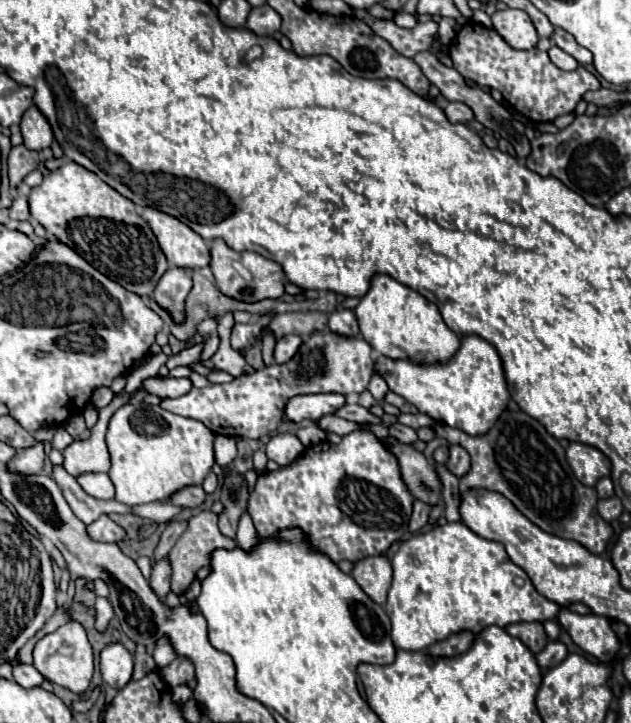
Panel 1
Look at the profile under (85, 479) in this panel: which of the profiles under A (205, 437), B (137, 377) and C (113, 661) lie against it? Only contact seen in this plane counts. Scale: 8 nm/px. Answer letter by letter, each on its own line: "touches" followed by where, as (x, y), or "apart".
A: touches (112, 483)
B: apart
C: apart

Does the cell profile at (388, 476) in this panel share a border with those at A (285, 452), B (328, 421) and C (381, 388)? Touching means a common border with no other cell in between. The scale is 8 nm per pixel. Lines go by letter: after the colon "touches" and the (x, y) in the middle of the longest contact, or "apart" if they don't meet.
A: touches (296, 458)
B: touches (352, 430)
C: apart

